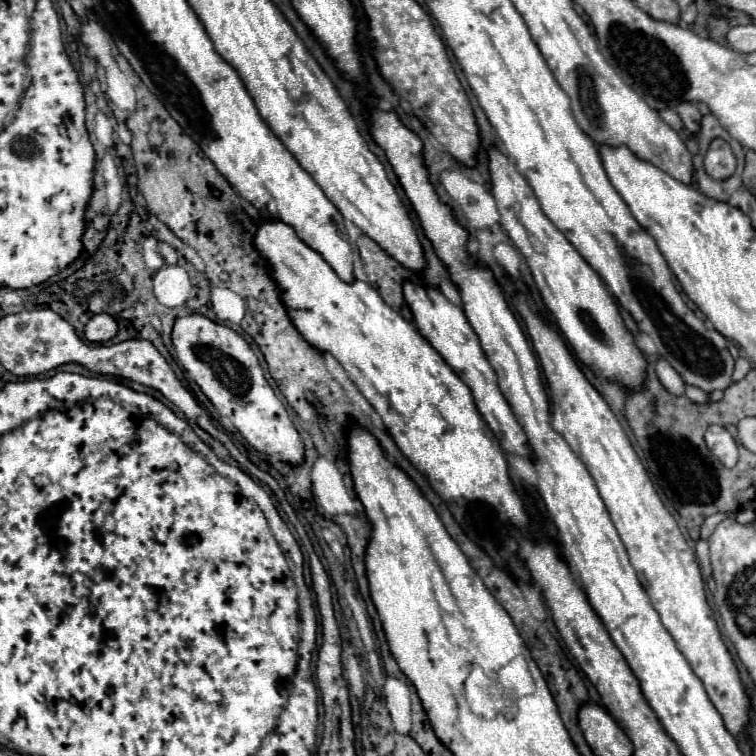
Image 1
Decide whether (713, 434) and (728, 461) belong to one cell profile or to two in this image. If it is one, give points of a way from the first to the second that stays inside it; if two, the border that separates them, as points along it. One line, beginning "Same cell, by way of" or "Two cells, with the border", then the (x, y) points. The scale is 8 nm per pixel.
Same cell, by way of (726, 444)

